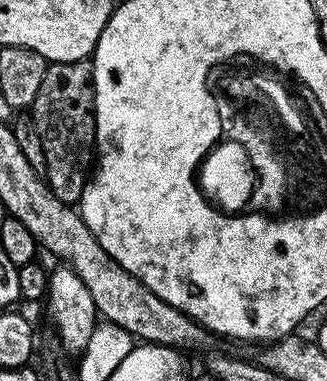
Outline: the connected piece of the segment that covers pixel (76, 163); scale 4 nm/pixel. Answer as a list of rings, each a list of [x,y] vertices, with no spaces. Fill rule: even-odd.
[[[91,60],[51,62],[46,75],[42,75],[42,87],[38,87],[38,99],[34,99],[30,116],[46,155],[46,171],[42,176],[55,197],[62,199],[62,203],[75,206],[88,183],[96,152],[96,88],[92,82]]]

